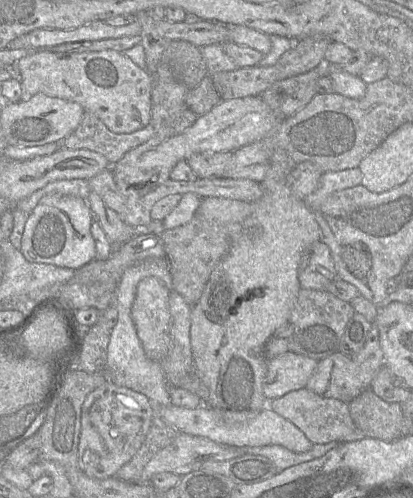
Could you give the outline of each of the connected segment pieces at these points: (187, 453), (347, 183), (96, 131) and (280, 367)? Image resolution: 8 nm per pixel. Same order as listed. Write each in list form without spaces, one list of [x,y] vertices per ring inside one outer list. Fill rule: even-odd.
[[[179,432],[170,444],[159,450],[146,464],[140,481],[150,482],[152,476],[159,472],[173,472],[183,476],[193,470],[201,469],[205,461],[229,460],[244,454],[248,454],[248,448],[246,446],[224,445],[206,437]]]
[[[358,167],[326,172],[319,179],[317,188],[307,196],[307,204],[314,212],[320,211],[321,204],[333,192],[357,186],[361,181],[362,173]]]
[[[85,111],[80,125],[63,140],[63,147],[97,152],[114,165],[128,151],[147,142],[153,134],[152,124],[129,134],[114,133],[96,115]]]
[[[292,351],[269,359],[263,381],[263,394],[267,401],[304,388],[317,363],[318,361],[313,358]]]

